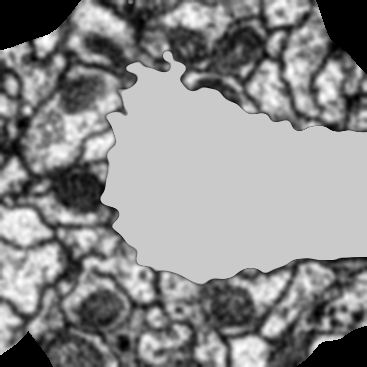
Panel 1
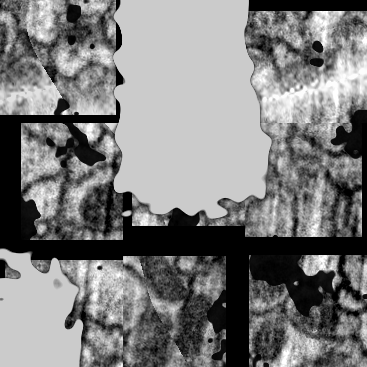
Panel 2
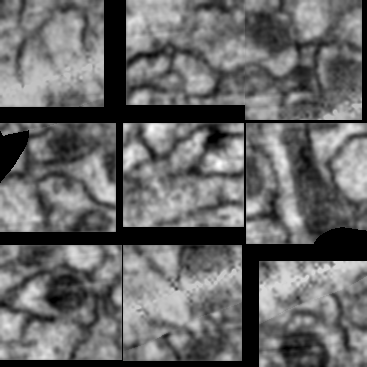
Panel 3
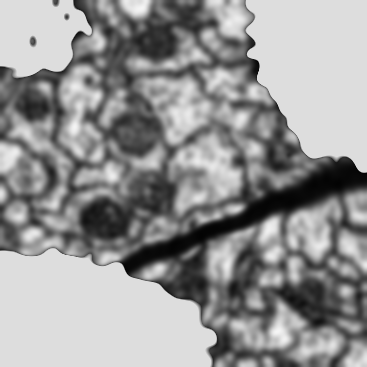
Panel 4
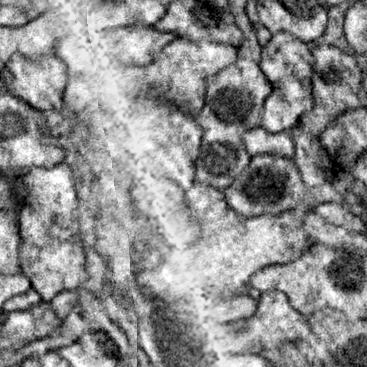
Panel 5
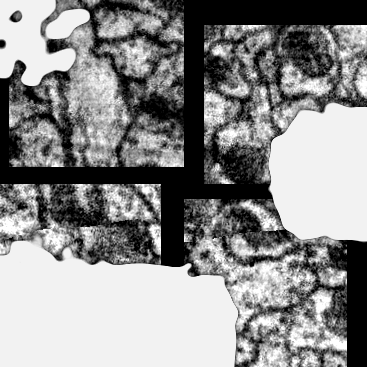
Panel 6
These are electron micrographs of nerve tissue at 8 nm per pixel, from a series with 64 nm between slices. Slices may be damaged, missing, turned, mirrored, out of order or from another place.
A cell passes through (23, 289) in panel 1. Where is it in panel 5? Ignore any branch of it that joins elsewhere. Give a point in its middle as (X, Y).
(350, 134)

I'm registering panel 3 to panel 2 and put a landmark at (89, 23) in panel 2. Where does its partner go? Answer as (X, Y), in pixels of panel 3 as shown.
(257, 23)

